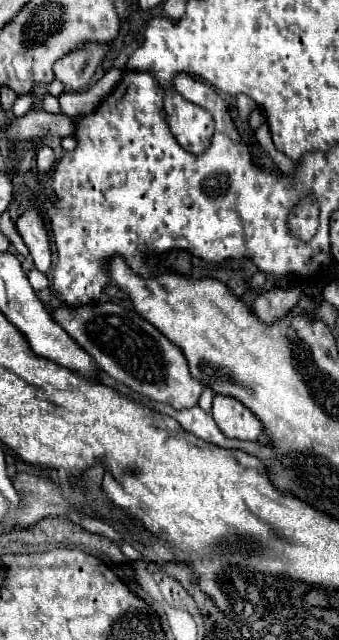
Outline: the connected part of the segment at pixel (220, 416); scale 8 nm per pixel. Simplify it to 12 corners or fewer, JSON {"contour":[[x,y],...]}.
{"contour":[[214,396],[212,416],[228,438],[260,440],[260,420],[230,396]]}

